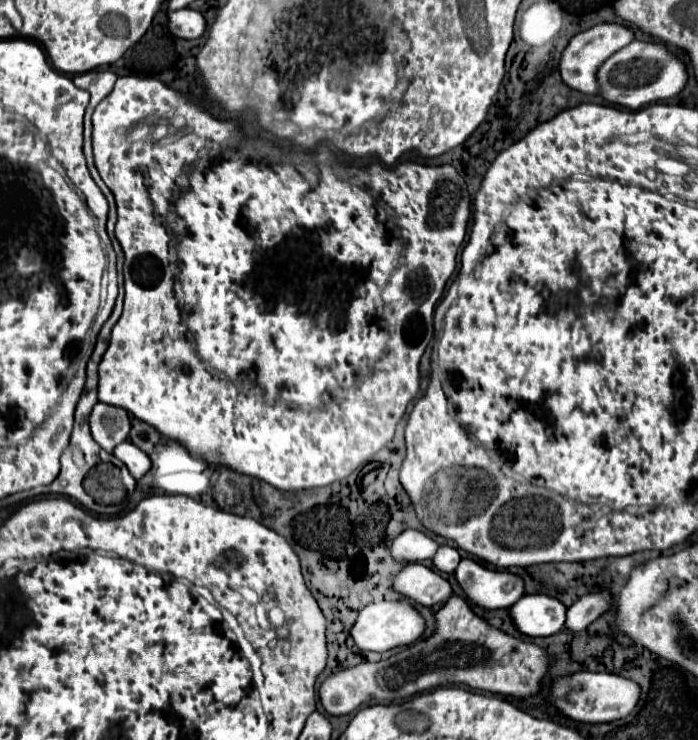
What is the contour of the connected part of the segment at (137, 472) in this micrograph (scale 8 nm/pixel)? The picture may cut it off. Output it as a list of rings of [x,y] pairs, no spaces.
[[[128,441],[116,445],[112,455],[118,457],[122,463],[126,463],[126,467],[128,467],[130,475],[134,475],[134,479],[140,479],[150,469],[150,459],[146,457],[146,453],[142,453],[136,445],[132,445]]]

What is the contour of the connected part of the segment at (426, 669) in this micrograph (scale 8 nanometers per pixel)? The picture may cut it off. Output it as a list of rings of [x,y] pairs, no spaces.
[[[454,595],[436,611],[436,627],[428,639],[402,647],[390,659],[376,663],[364,661],[350,669],[336,671],[324,679],[318,693],[328,715],[348,715],[362,703],[392,703],[448,683],[464,683],[472,689],[528,697],[538,693],[538,683],[548,665],[550,657],[538,645],[490,627],[472,613],[466,599]]]

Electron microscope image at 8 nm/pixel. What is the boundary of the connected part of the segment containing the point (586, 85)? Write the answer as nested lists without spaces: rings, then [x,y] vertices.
[[[602,23],[602,25],[596,25],[588,31],[574,35],[570,39],[570,43],[566,45],[566,49],[562,51],[562,57],[560,57],[562,81],[570,89],[576,89],[576,91],[582,91],[582,93],[596,93],[598,91],[596,69],[604,63],[606,57],[610,57],[610,53],[616,53],[618,49],[628,45],[632,39],[634,39],[634,33],[630,29],[626,29],[624,25],[616,25],[616,23]]]

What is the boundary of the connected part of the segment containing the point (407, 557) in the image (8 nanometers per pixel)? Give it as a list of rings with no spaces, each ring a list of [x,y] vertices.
[[[406,529],[392,541],[390,555],[394,561],[418,563],[418,561],[432,559],[436,549],[438,549],[438,543],[432,541],[428,535],[416,531],[416,529]]]

